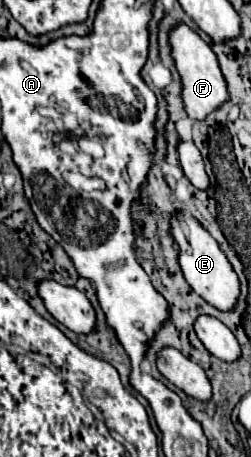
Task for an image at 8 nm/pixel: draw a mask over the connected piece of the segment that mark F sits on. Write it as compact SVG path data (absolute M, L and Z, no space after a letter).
M178 24L176 30L170 34L172 56L176 60L176 68L182 76L182 100L186 112L192 120L204 120L208 114L218 110L228 100L228 82L220 70L218 58L212 48L186 24Z

